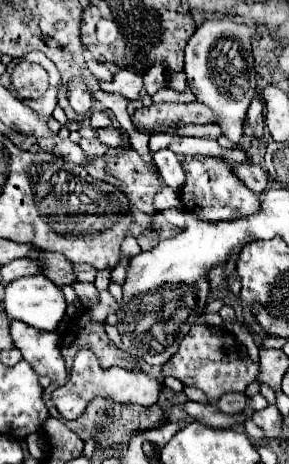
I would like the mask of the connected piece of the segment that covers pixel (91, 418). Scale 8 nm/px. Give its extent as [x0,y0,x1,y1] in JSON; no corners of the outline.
[81,399,163,447]

